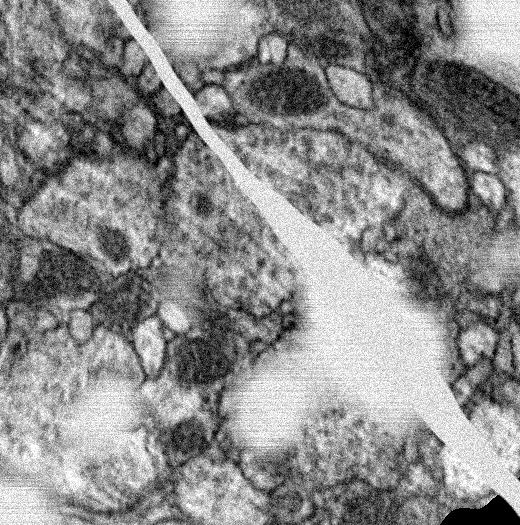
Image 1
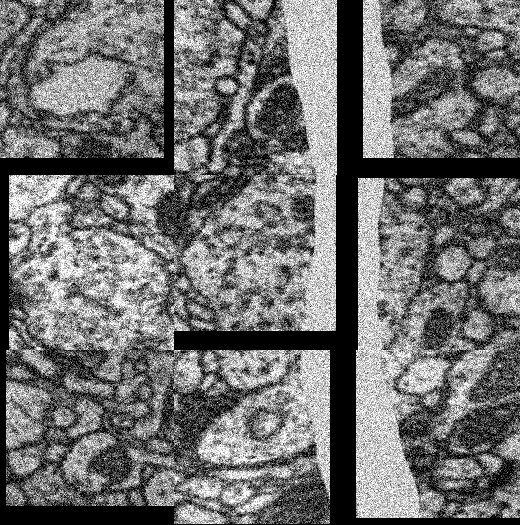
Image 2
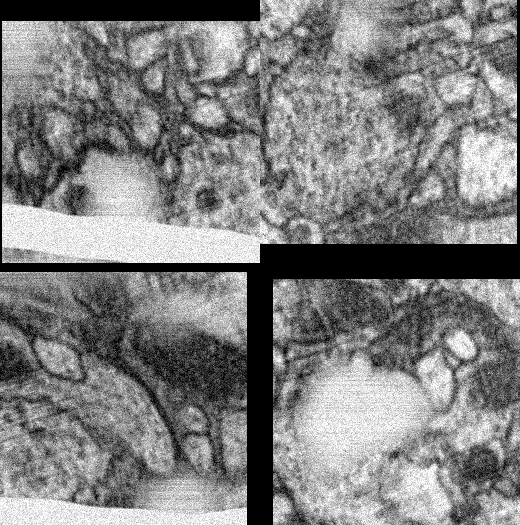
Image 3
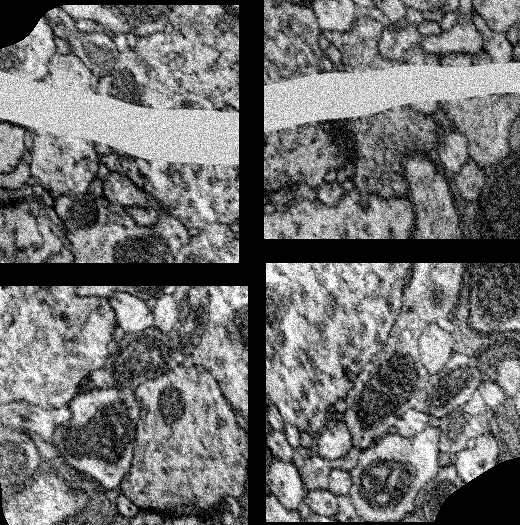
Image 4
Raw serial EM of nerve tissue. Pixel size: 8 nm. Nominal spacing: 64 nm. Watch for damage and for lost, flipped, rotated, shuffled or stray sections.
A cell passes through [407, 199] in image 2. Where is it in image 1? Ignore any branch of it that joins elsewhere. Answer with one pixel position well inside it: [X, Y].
[165, 170]

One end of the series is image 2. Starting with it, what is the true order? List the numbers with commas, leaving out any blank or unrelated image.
2, 3, 1, 4

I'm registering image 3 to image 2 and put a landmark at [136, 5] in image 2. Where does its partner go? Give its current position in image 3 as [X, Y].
[323, 478]

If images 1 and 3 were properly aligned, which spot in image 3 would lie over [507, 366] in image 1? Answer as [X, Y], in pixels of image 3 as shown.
[486, 103]

